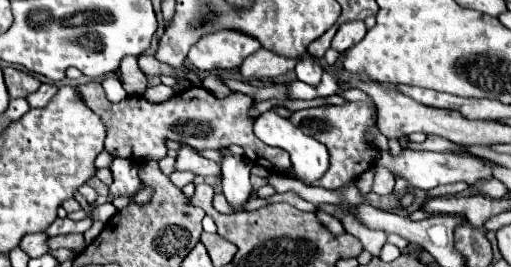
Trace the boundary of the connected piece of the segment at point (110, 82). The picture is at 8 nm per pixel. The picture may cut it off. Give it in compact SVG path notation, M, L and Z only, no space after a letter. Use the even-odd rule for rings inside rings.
M108 76L101 84L109 101L117 103L127 97L118 77Z

